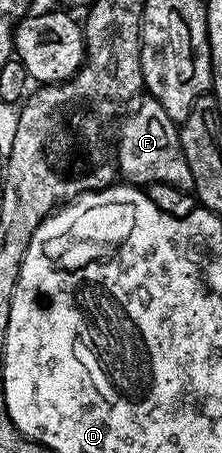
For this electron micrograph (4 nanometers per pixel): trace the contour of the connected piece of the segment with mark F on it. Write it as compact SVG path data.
M138 100L132 106L133 113L124 114L125 122L117 133L115 160L118 174L128 184L138 187L148 187L162 181L180 189L192 190L191 167L187 167L187 159L183 155L178 122L172 121L157 101L144 100Z

